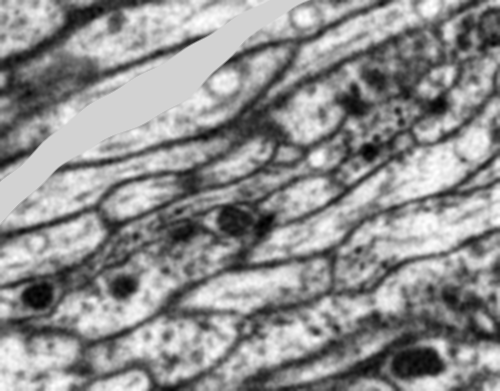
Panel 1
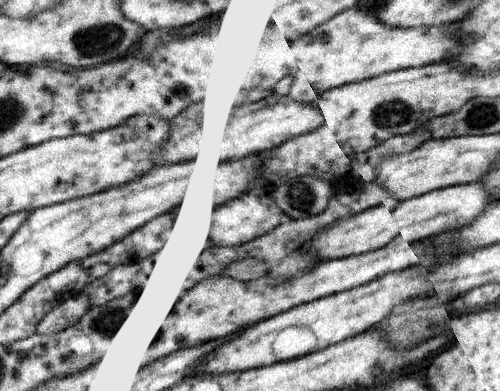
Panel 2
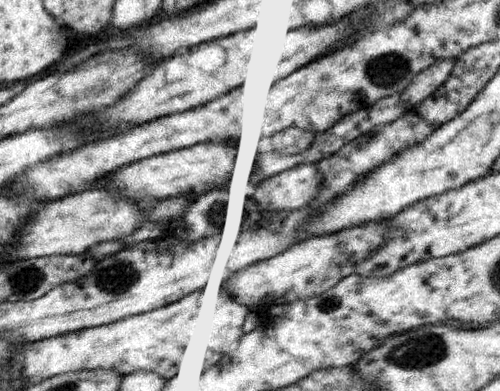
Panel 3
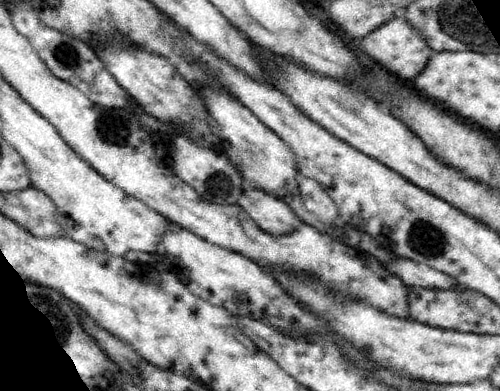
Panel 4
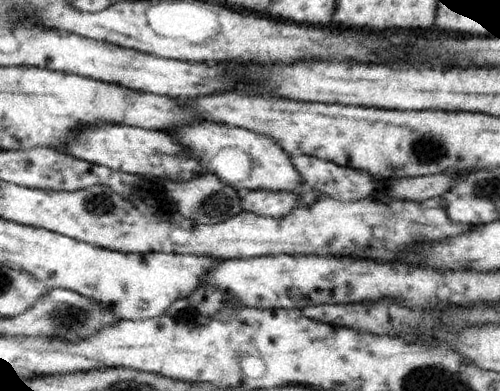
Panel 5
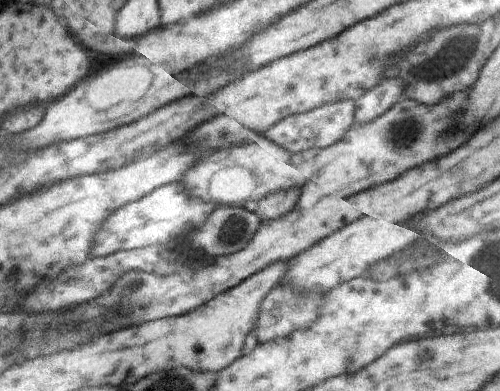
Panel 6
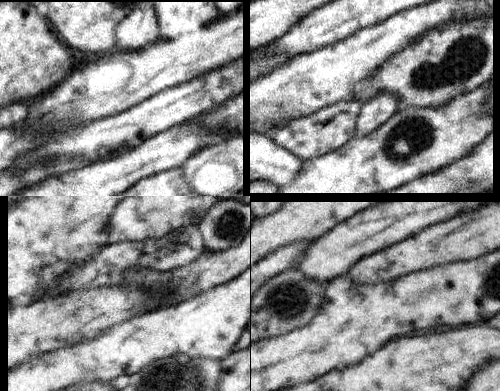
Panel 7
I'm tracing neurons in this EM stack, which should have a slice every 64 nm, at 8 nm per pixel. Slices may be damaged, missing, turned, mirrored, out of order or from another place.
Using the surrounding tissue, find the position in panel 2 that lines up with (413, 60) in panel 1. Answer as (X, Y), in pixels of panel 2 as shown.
(78, 341)

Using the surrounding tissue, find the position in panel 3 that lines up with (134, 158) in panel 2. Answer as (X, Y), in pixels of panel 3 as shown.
(383, 237)

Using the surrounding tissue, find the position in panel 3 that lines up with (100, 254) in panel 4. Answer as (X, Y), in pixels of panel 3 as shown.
(229, 355)

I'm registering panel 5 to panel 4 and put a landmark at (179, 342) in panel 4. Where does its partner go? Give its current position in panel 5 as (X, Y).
(258, 358)

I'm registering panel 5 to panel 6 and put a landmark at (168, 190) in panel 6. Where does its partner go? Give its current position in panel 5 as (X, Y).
(177, 138)

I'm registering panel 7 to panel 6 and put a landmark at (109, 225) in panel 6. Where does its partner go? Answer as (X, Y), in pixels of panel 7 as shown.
(106, 217)

